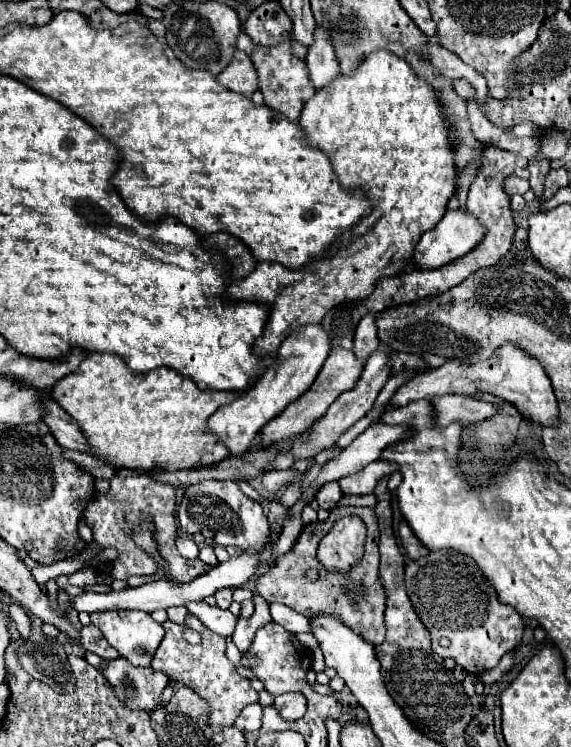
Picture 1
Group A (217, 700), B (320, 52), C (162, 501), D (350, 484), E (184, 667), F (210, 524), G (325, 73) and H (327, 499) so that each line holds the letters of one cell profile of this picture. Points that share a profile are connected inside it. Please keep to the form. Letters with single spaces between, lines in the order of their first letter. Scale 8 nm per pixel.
A E
B G
C
D
F
H

